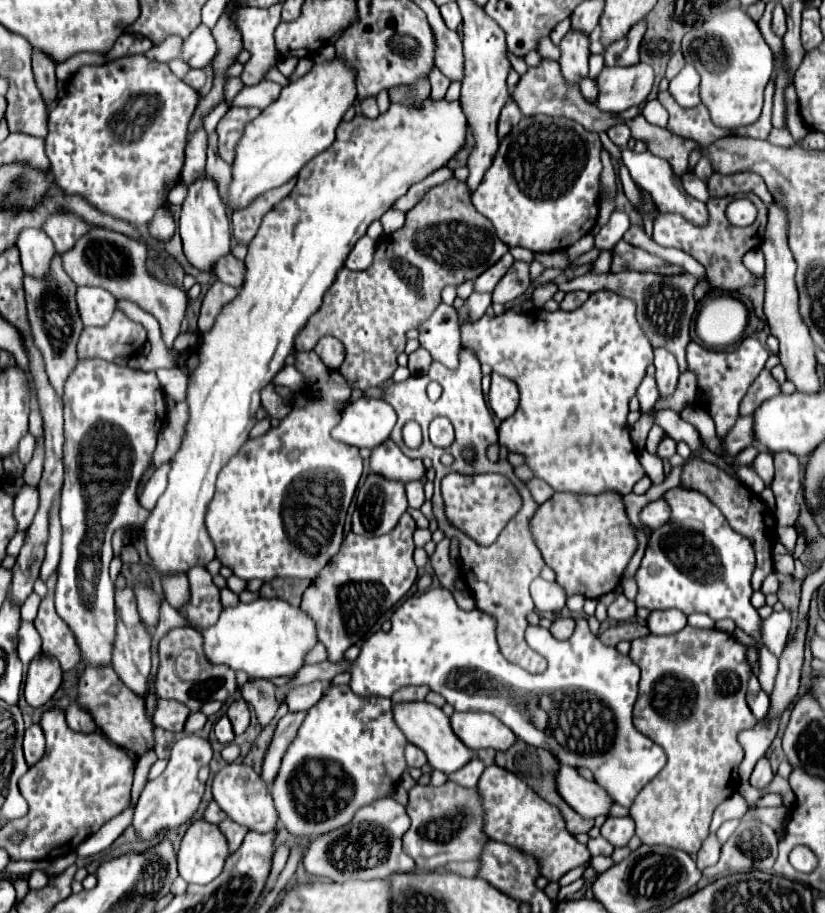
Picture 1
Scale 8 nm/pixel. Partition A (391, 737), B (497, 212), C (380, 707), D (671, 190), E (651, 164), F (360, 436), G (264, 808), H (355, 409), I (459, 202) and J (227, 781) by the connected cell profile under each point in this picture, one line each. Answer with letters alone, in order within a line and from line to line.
A C
B
D E
F H
G J
I

